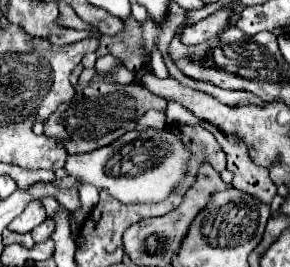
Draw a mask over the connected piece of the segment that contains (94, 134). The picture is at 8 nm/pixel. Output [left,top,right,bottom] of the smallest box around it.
[44,82,166,154]

